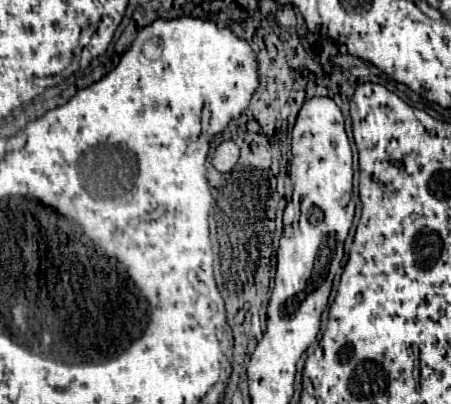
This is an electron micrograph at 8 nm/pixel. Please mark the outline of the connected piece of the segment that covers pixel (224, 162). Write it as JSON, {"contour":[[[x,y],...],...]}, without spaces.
{"contour":[[[223,141],[217,149],[215,149],[215,155],[213,155],[213,165],[217,171],[231,171],[233,165],[237,163],[239,159],[239,147],[233,143],[233,141]]]}

